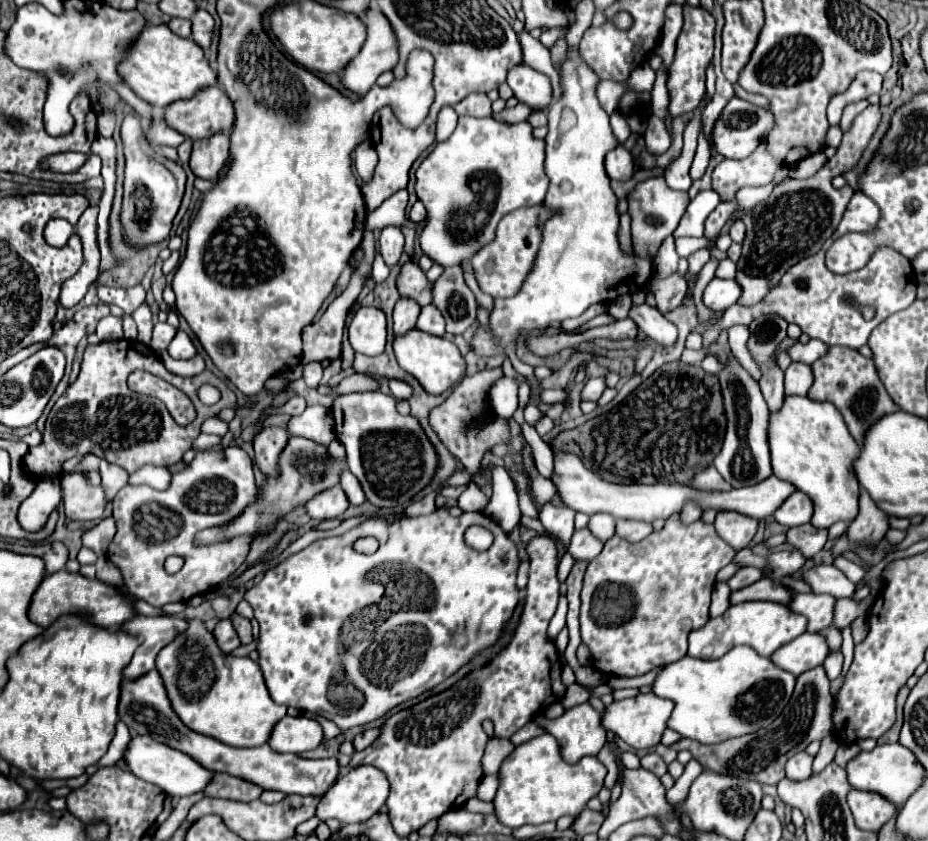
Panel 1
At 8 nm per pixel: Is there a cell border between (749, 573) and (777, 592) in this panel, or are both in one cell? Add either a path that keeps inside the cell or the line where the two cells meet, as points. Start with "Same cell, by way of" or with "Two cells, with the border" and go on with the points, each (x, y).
Two cells, with the border (731, 592), (741, 590), (742, 588), (746, 588), (746, 586), (751, 586), (752, 584), (758, 582), (760, 578), (763, 577)

